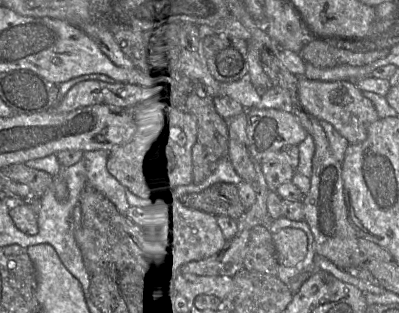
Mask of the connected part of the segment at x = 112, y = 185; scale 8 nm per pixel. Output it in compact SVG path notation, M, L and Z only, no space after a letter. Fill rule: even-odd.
M95 150L84 152L88 186L105 195L122 215L131 205L127 200L126 188L107 169L110 152Z

